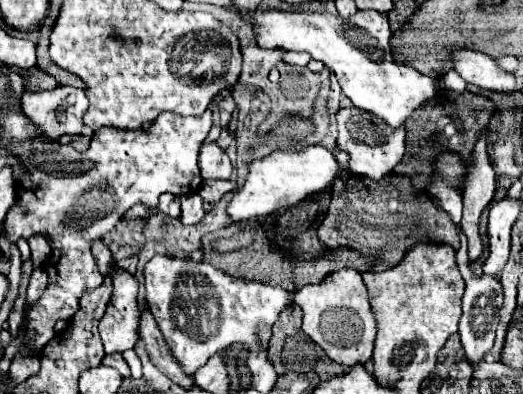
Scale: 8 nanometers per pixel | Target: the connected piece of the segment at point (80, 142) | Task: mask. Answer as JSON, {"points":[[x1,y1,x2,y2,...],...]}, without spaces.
{"points":[[65,134,65,136,59,138,59,144,71,144,77,152,87,150,89,142,91,142,91,138,89,138,89,136,83,136,83,134,79,134,79,136,69,136,69,134]]}

